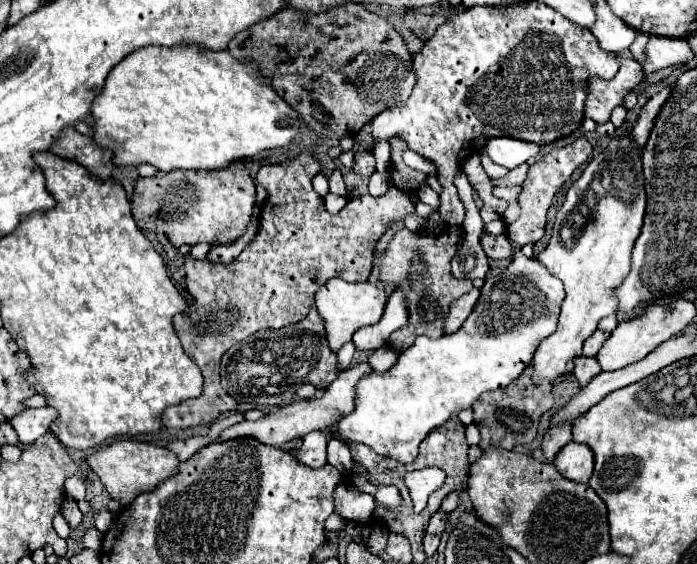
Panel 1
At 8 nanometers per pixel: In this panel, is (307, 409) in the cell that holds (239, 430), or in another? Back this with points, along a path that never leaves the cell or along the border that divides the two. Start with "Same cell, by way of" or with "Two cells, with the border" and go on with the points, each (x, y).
Same cell, by way of (273, 422)

